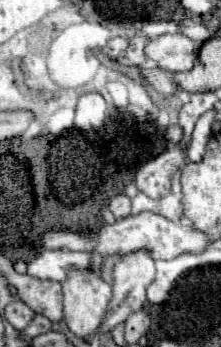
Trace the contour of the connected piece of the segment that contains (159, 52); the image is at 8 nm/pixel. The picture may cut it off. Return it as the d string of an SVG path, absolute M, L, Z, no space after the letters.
M163 34L147 42L145 56L149 60L155 60L161 70L183 72L193 68L199 46L201 42L193 42L183 34Z

